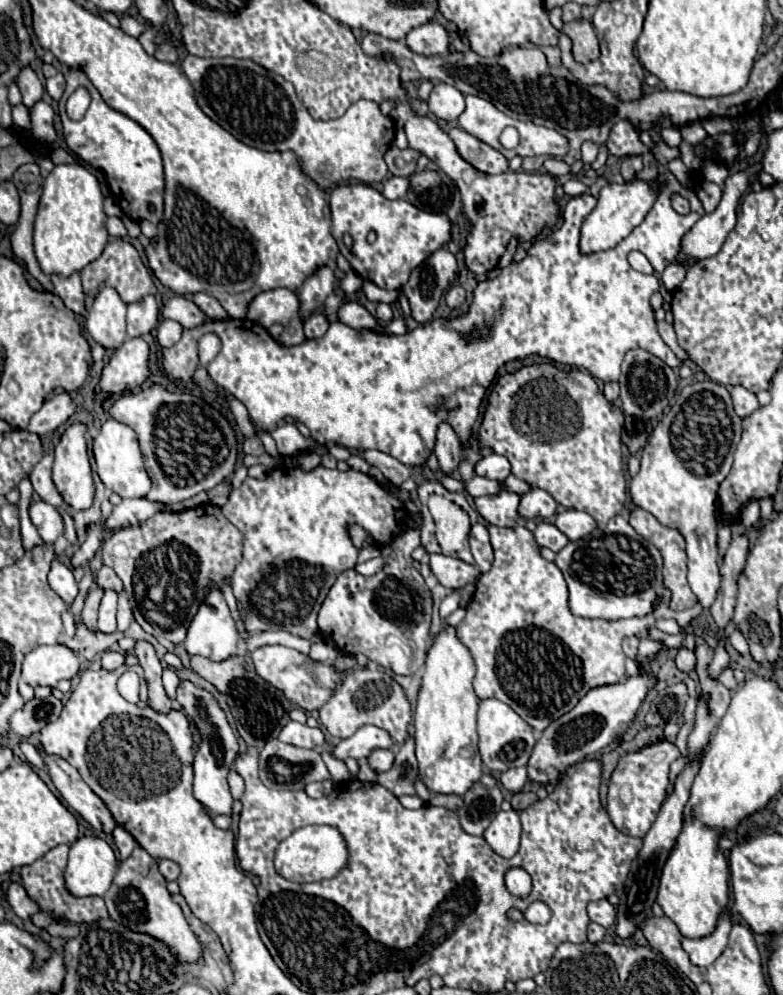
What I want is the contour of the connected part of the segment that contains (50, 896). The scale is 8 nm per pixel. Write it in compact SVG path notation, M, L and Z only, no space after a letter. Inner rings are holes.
M57 845L45 857L37 859L31 865L21 867L21 879L23 879L23 887L25 887L27 895L39 905L41 911L47 911L55 919L61 919L61 921L67 921L67 923L107 919L109 913L107 913L103 897L75 897L67 891L65 879L63 879L63 871L65 871L65 865L67 865L67 851L69 851L67 845Z

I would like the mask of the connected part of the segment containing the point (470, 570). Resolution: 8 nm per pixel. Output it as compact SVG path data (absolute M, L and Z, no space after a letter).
M431 553L429 557L431 557L431 571L443 587L461 589L467 583L475 583L481 575L475 565L469 565L461 559L439 555L439 553Z

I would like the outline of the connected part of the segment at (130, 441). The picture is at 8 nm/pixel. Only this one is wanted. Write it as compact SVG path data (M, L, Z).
M107 419L101 427L101 433L93 439L93 455L97 461L97 473L105 487L109 487L113 493L117 493L121 499L131 499L131 497L145 497L151 489L151 479L147 475L143 455L139 449L137 433L113 419Z

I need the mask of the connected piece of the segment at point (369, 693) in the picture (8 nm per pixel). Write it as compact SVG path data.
M357 669L343 679L331 699L319 709L319 715L321 723L329 729L333 737L345 739L351 737L363 725L375 725L379 729L385 729L395 743L403 743L407 737L407 725L411 721L411 705L403 689L395 683L391 675L383 671Z

